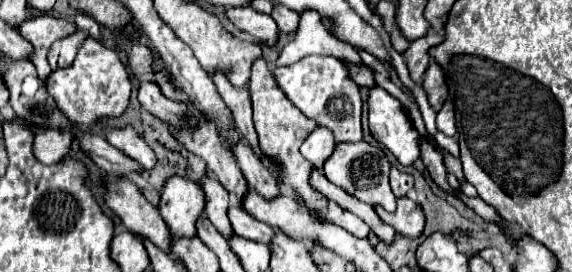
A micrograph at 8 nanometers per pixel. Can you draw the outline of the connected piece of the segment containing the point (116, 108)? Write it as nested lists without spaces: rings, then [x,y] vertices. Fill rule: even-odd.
[[[93,38],[85,40],[71,66],[53,70],[45,78],[45,84],[57,106],[79,128],[89,128],[101,116],[121,116],[131,96],[131,76],[127,66],[119,60],[115,50],[105,48]]]

